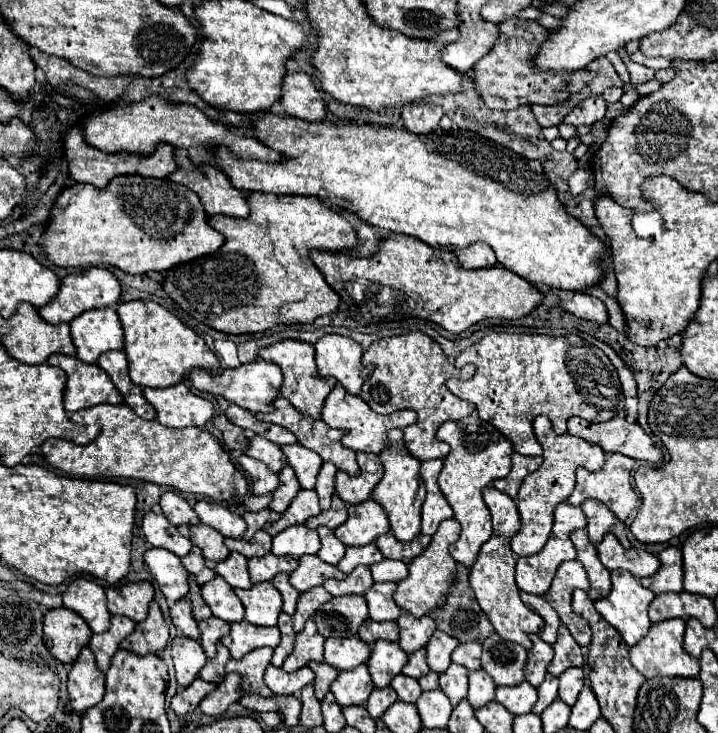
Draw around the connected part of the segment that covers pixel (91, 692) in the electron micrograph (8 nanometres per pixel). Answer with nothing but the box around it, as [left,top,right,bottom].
[68,648,104,714]

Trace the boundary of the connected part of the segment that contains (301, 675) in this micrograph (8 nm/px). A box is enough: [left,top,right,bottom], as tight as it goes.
[264,666,314,694]

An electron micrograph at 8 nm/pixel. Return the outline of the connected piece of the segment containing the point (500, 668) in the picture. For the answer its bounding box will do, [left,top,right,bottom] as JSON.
[482,634,526,686]

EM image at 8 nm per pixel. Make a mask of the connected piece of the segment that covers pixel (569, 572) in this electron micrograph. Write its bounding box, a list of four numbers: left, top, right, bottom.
[544,560,588,626]

